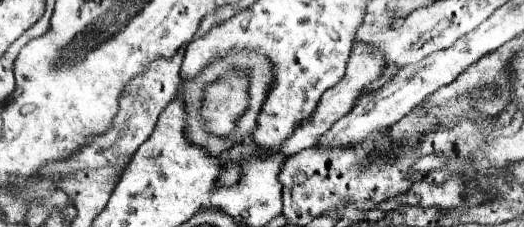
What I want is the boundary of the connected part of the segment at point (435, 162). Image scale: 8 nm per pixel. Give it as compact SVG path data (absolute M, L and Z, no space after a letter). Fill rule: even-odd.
M427 155L427 157L423 157L423 159L419 159L417 163L415 163L415 167L409 171L409 175L413 175L415 171L425 171L425 173L429 173L429 171L433 171L433 169L439 169L443 165L443 159L441 157L437 157L437 155Z

